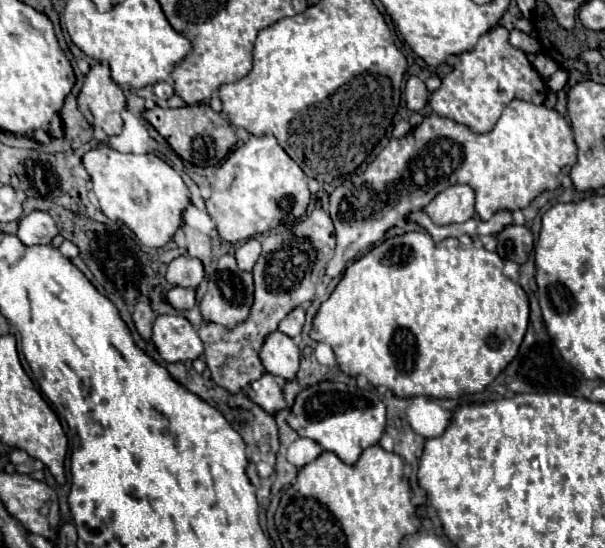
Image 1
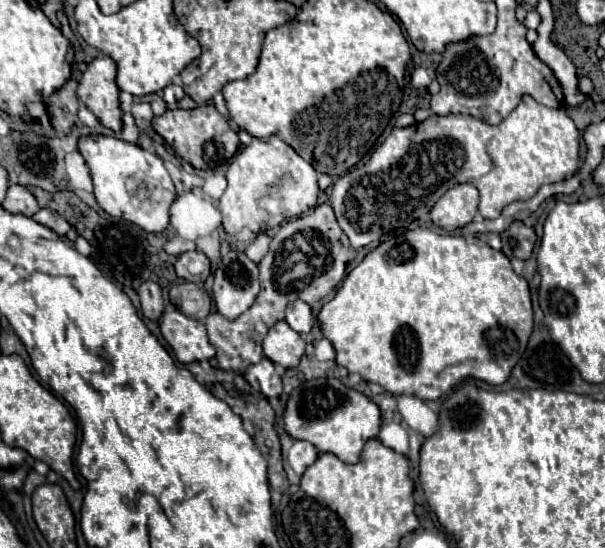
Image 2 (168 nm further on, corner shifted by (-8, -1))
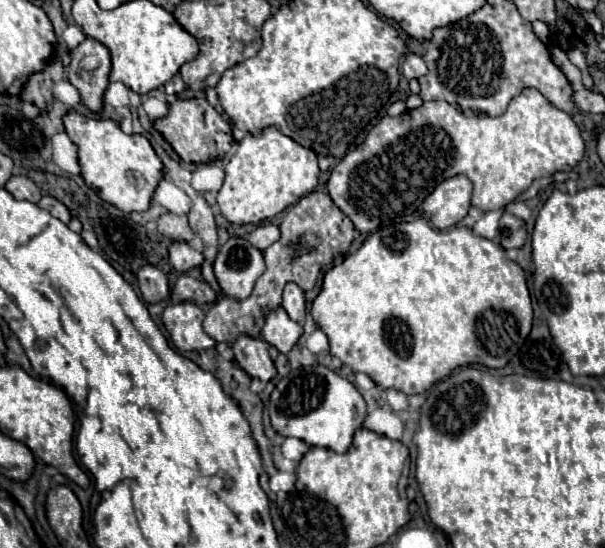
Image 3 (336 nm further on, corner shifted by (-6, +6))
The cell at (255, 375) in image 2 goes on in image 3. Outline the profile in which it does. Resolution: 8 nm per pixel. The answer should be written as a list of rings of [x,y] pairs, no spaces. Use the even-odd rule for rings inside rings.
[[[248,334],[236,336],[232,344],[236,362],[240,364],[240,368],[252,378],[260,378],[262,382],[270,382],[276,376],[276,368],[274,368],[274,362],[270,360],[268,348],[270,344],[266,340],[252,338]]]

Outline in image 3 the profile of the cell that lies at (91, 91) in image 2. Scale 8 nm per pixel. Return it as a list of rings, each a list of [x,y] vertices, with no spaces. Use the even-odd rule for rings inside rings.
[[[84,38],[74,50],[70,50],[70,64],[66,68],[68,82],[78,90],[82,104],[92,112],[102,110],[104,90],[110,74],[110,52],[94,38]]]

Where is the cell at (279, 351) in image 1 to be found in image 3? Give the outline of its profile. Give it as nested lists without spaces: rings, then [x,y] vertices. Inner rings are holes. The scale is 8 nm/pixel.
[[[278,306],[276,310],[266,314],[266,324],[262,326],[260,336],[278,348],[278,352],[288,352],[298,338],[302,336],[302,326],[294,320],[290,320],[290,316],[286,314],[286,310],[282,306]]]

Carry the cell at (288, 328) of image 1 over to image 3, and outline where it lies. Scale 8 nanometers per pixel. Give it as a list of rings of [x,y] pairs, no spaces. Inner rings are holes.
[[[288,282],[284,286],[284,300],[282,300],[282,306],[284,310],[288,312],[288,316],[296,322],[304,322],[304,314],[306,314],[306,308],[304,308],[304,292],[300,290],[298,284],[294,282]]]

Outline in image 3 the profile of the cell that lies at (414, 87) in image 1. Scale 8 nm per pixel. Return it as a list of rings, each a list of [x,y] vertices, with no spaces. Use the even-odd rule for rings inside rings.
[[[408,52],[406,58],[404,58],[404,64],[402,64],[402,74],[404,74],[408,80],[412,80],[412,78],[424,76],[426,72],[428,72],[428,70],[426,70],[426,64],[424,64],[422,56]]]

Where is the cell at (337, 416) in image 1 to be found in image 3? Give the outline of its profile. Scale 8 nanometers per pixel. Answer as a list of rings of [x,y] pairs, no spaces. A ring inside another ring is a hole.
[[[322,364],[292,370],[282,378],[270,394],[268,414],[272,428],[288,438],[298,438],[308,446],[322,446],[334,452],[346,452],[350,448],[354,432],[366,418],[366,402],[352,382],[338,376]]]

